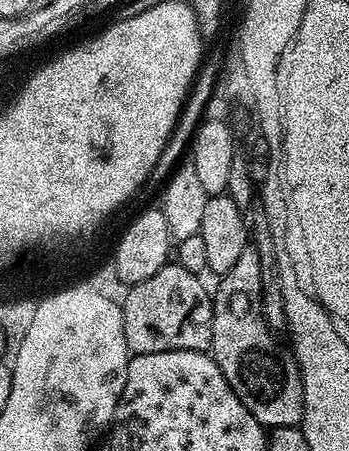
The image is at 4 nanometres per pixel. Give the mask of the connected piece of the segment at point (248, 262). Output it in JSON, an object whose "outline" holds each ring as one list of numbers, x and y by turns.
{"outline":[[248,245,244,253,226,275,217,280,218,288,213,288,214,320,212,321,212,341,210,351,216,365,220,365,220,373,232,385,236,397,267,429,276,427,296,427,302,422,302,374,298,371,298,361,289,350,282,351,277,343,275,332,264,321,262,316,262,286,260,285,260,253,256,253,253,245]]}

